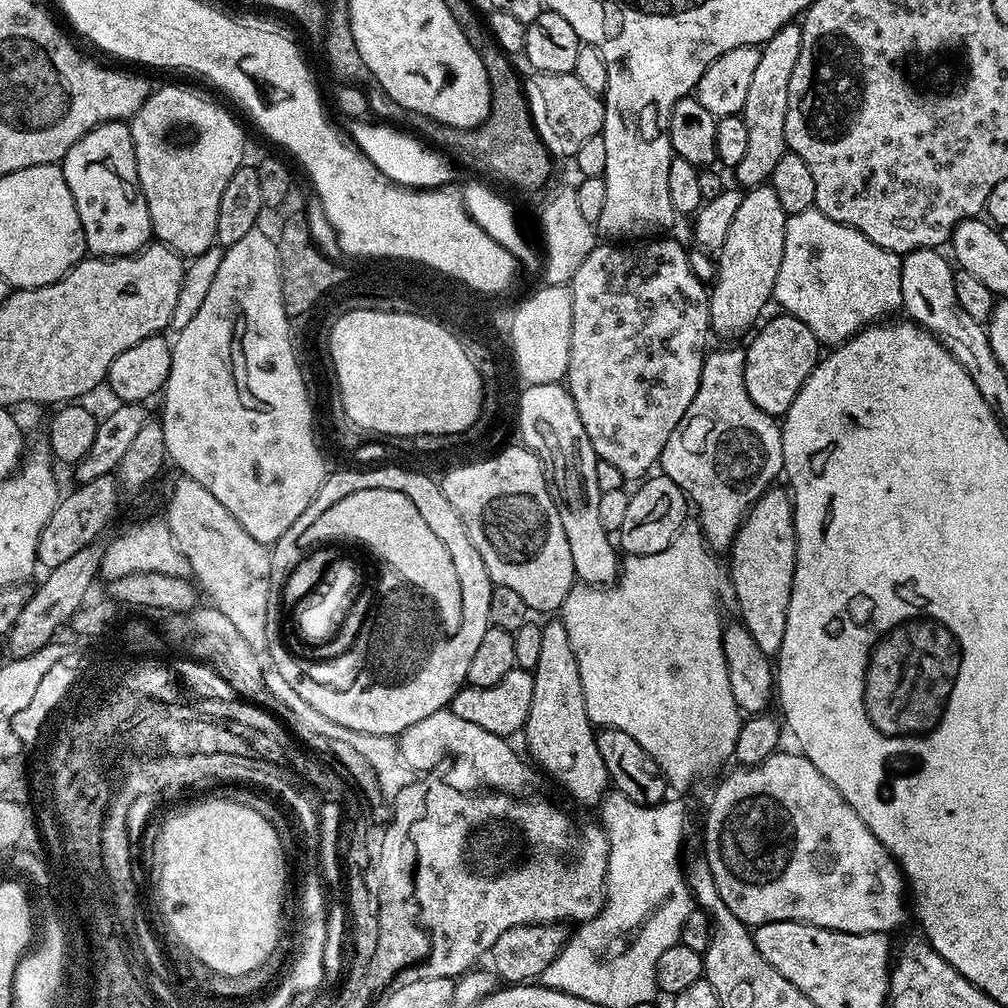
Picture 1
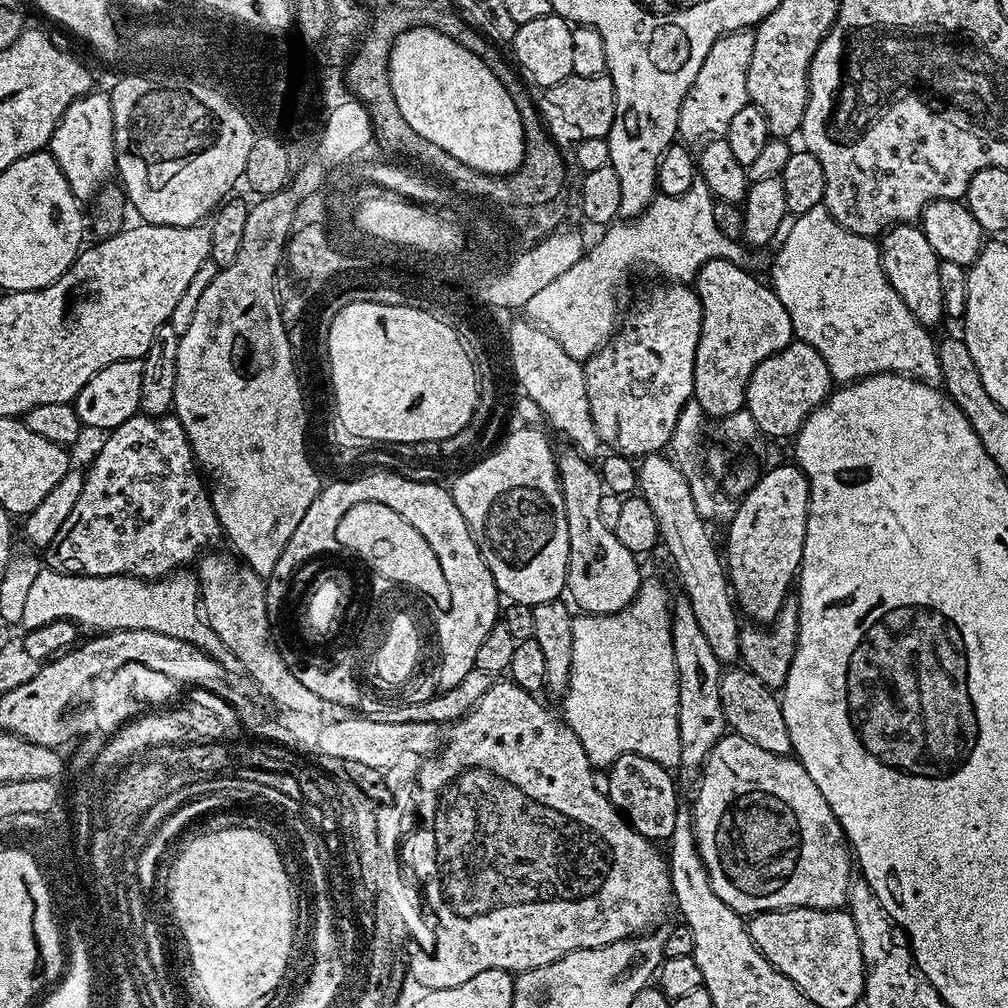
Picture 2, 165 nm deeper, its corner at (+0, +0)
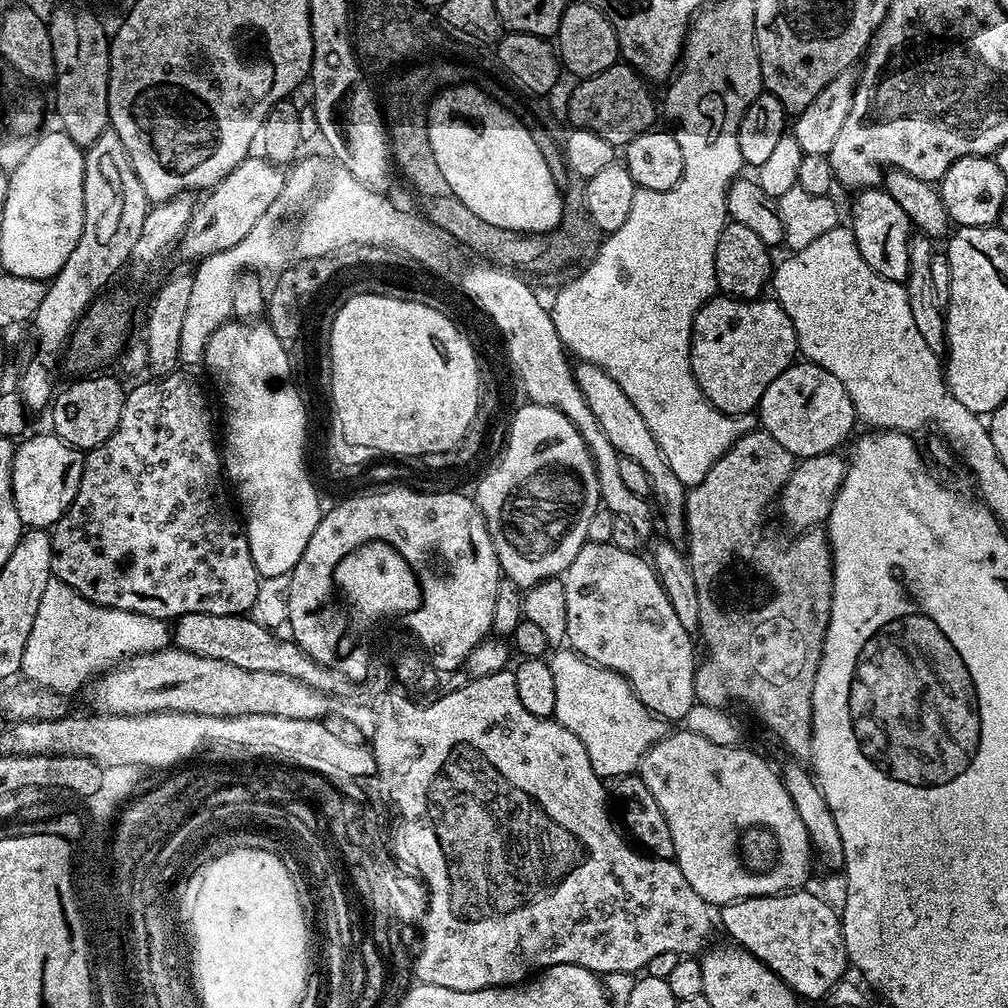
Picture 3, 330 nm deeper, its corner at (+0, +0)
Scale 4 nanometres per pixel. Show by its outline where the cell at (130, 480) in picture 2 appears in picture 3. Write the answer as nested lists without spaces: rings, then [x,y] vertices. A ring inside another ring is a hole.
[[[183,370],[171,372],[168,376],[148,378],[145,384],[127,389],[122,406],[122,418],[116,424],[116,429],[108,433],[107,438],[101,440],[97,448],[91,449],[85,455],[78,494],[74,494],[74,502],[70,502],[66,514],[54,525],[50,535],[53,577],[70,586],[82,598],[100,604],[103,608],[130,610],[134,614],[146,614],[159,620],[171,621],[182,614],[243,616],[253,611],[255,600],[258,598],[262,577],[260,571],[254,566],[254,558],[250,558],[248,535],[244,533],[241,517],[230,499],[230,488],[226,483],[222,463],[222,448],[218,443],[218,432],[217,429],[216,432],[212,429],[212,412],[208,409],[208,400],[204,397],[203,386],[194,377],[187,376]]]

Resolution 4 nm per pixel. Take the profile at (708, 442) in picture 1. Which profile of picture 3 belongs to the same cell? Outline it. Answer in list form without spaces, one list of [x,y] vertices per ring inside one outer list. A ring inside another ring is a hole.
[[[717,294],[700,307],[692,323],[692,373],[705,398],[727,416],[755,413],[762,394],[766,394],[766,386],[770,386],[770,382],[774,382],[774,378],[778,378],[798,356],[794,322],[790,322],[786,310],[782,310],[775,298],[764,299],[737,300],[734,296]]]

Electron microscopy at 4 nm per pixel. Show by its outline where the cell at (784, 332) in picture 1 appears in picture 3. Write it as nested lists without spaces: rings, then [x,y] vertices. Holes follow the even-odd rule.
[[[793,362],[766,386],[766,394],[760,399],[758,424],[778,438],[792,457],[803,458],[837,451],[839,444],[853,435],[852,427],[858,424],[858,417],[846,386],[830,370],[822,370],[822,366],[811,362]]]

